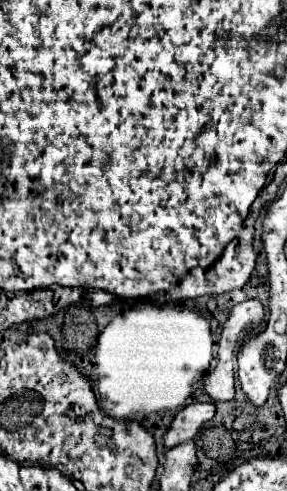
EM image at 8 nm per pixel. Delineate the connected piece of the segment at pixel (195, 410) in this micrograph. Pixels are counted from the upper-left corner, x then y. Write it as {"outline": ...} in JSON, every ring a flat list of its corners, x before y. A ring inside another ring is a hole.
{"outline":[[191,403,183,407,163,435,165,449,171,449,183,441,191,441,199,433,201,425,209,421,213,415,215,407,211,403]]}

